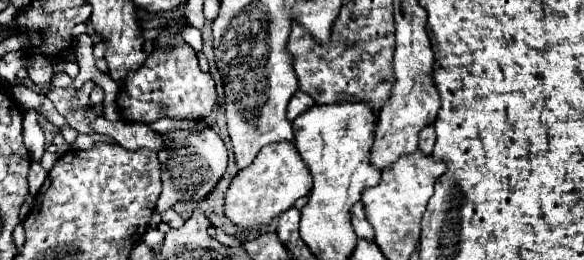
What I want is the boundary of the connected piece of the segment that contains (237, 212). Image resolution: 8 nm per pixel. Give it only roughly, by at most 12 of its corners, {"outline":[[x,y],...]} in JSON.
{"outline":[[294,143],[266,145],[224,197],[236,227],[268,225],[308,195]]}

